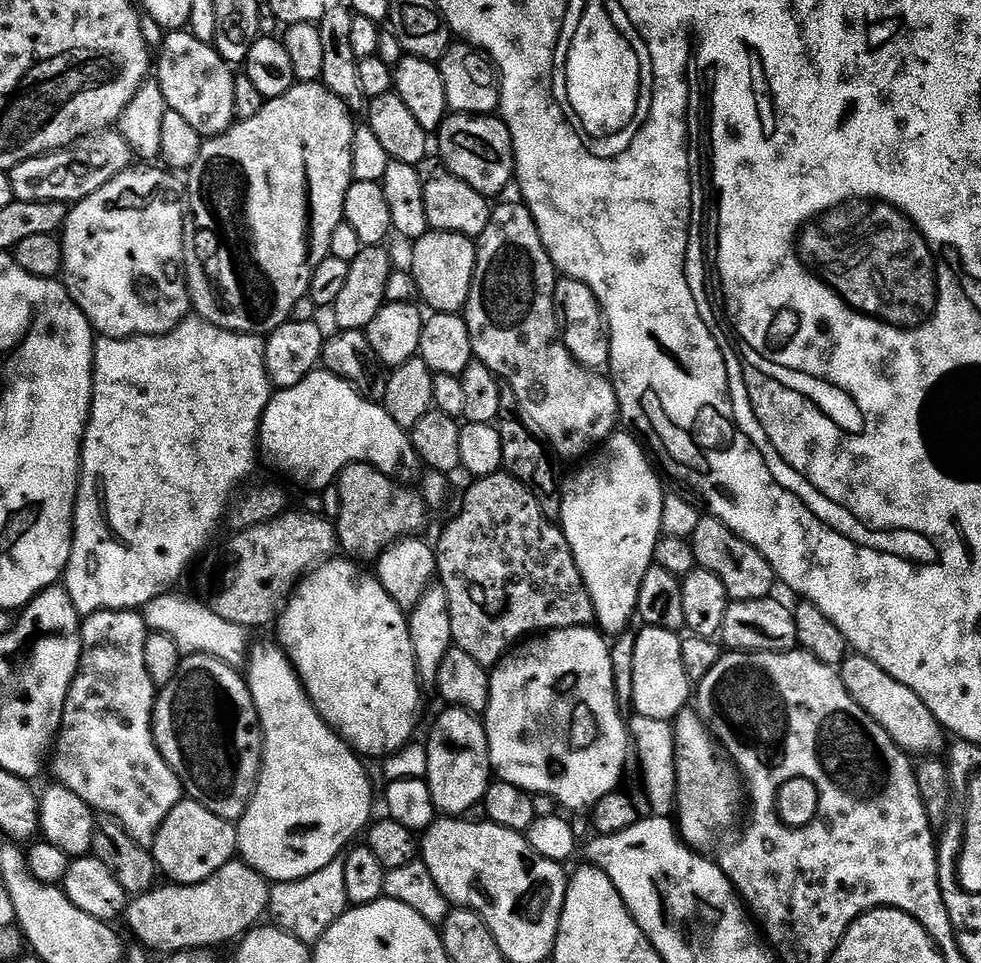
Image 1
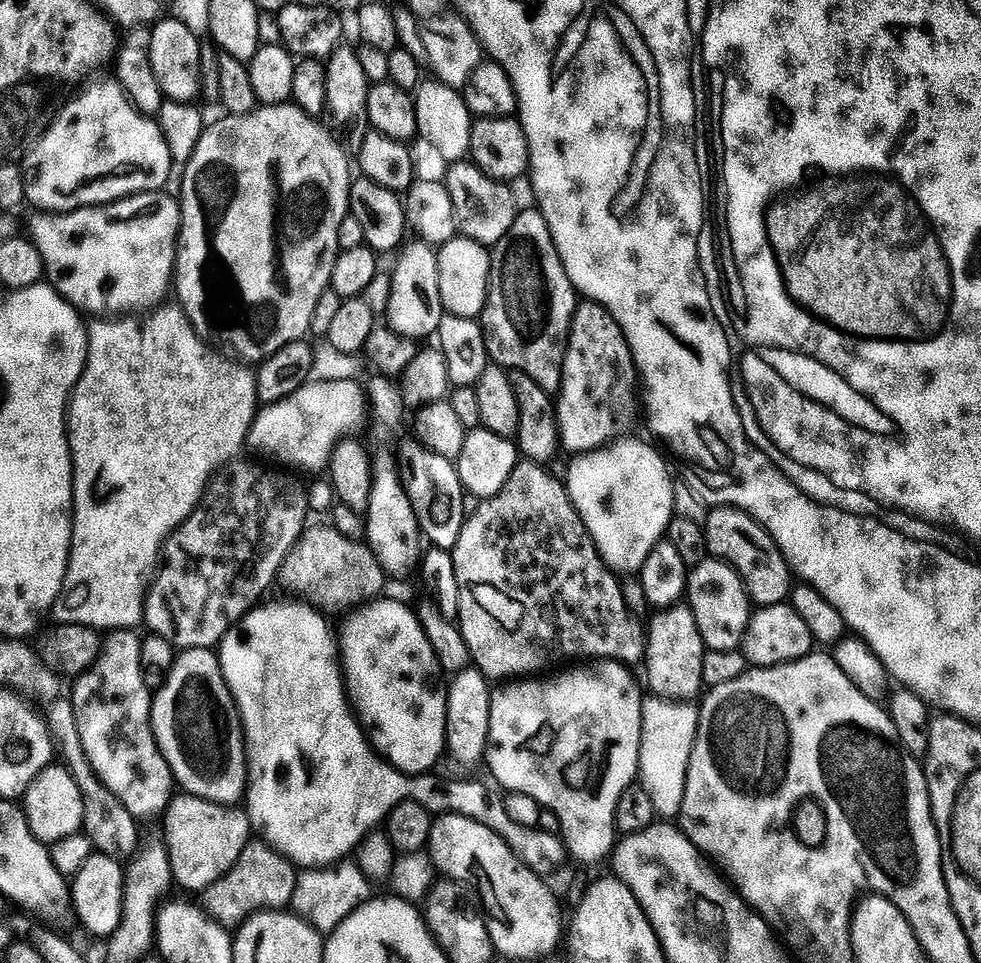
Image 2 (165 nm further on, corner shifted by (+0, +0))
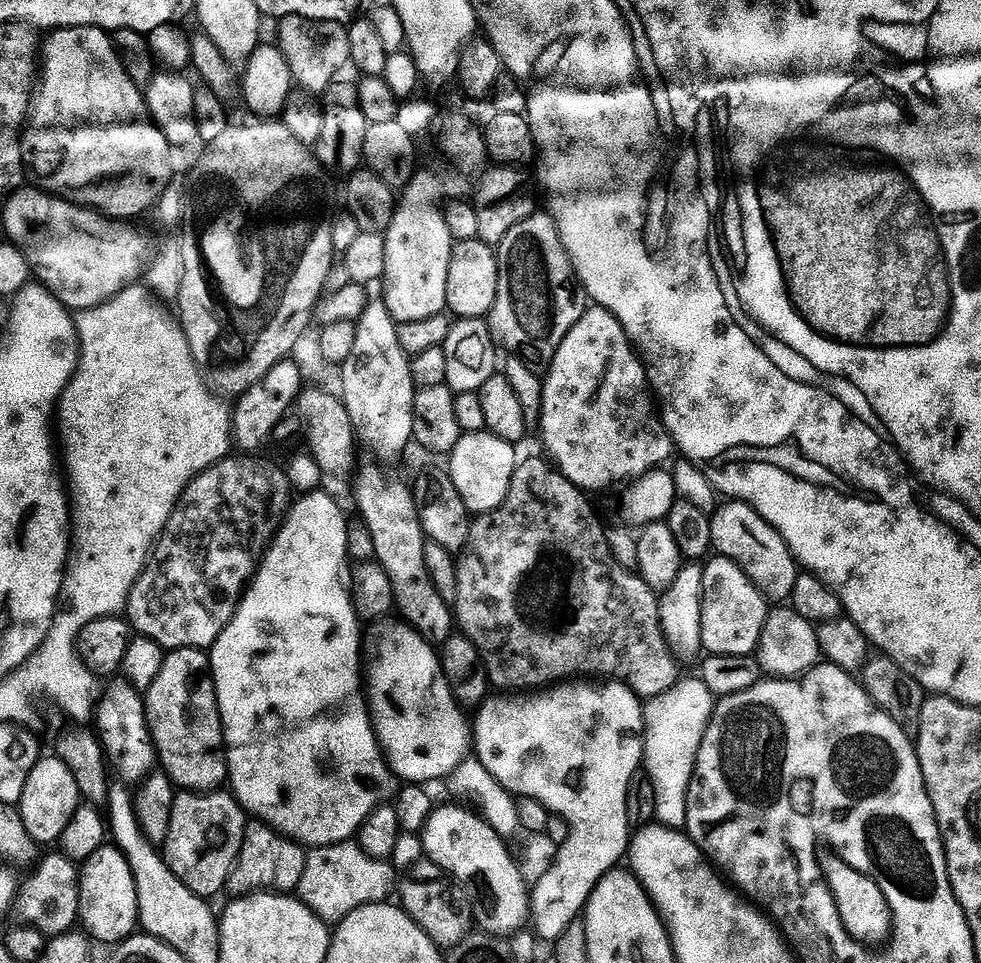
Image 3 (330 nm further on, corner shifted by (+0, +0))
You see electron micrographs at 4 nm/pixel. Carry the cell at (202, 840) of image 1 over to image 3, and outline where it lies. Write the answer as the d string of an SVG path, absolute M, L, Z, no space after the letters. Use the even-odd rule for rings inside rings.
M224 790L210 792L181 791L174 802L174 810L170 814L170 830L168 837L162 845L164 861L170 866L170 870L176 875L195 896L213 898L220 891L225 891L229 883L232 868L244 844L244 826L246 813L236 801L235 796Z

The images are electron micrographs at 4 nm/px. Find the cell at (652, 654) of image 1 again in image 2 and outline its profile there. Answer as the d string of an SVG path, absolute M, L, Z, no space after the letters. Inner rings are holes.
M687 606L665 608L655 613L652 625L646 628L646 651L642 661L648 667L648 688L653 697L673 702L692 702L704 688L702 662L705 647L698 622Z

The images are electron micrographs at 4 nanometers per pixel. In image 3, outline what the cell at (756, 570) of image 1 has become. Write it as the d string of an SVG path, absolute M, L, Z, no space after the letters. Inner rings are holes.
M739 502L724 503L711 513L713 549L738 565L742 574L746 574L746 578L754 582L754 586L764 595L765 600L791 601L794 582L798 582L801 569L782 534L778 534L778 530L774 530L774 526L770 526L770 522L766 522L766 518L759 516L756 509L750 505Z

